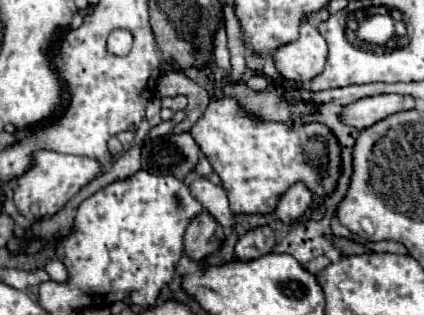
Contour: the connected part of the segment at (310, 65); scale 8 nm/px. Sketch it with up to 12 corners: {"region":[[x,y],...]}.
{"region":[[307,19],[273,53],[277,71],[305,85],[325,69],[327,41]]}

